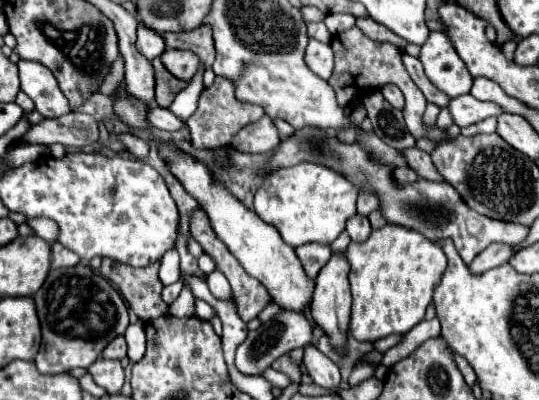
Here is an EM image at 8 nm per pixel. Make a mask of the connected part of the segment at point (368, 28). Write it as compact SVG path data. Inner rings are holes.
M371 17L357 18L356 26L372 40L389 42L394 44L394 46L398 46L398 48L404 48L406 46L406 42L400 36L397 36L385 26L377 23Z

